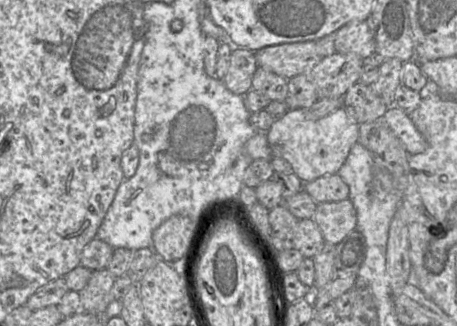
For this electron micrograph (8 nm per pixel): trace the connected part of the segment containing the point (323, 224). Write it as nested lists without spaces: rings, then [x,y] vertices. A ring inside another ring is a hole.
[[[350,199],[318,203],[313,219],[326,242],[338,244],[356,229],[357,216]]]

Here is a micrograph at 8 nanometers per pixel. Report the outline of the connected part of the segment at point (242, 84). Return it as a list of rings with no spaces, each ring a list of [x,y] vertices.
[[[233,48],[229,68],[222,82],[232,93],[244,97],[252,90],[252,79],[257,68],[255,52]]]

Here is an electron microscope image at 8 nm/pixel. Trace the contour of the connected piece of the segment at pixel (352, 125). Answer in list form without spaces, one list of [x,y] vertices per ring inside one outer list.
[[[342,106],[318,120],[313,120],[308,116],[308,109],[298,108],[288,110],[281,118],[275,120],[266,134],[273,157],[280,157],[288,161],[292,166],[292,171],[304,183],[307,183],[322,176],[338,173],[352,146],[359,140],[359,125]]]

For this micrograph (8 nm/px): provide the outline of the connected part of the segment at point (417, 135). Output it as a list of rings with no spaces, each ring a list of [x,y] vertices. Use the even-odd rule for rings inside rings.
[[[393,105],[388,107],[383,118],[408,154],[417,154],[425,150],[425,138],[412,122],[409,111]]]

